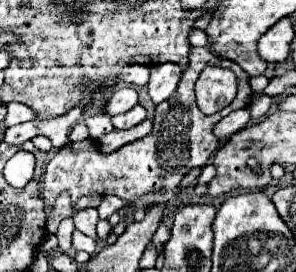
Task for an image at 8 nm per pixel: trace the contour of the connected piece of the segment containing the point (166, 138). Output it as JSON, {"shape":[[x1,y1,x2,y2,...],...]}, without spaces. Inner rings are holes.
{"shape":[[206,47,202,49,192,49,190,51,190,67,184,71,176,93,162,101,156,107,156,115,154,115,154,129,150,135,142,137,140,141,132,141,120,149,116,149,116,153,102,153,96,147,94,139,84,139,84,141,76,141,76,143,68,143,64,145,46,165,44,171,44,187,42,187,42,195,46,199,46,203,50,207,54,207,54,201,60,193,70,193,72,205,76,205,76,201,84,195,118,195,124,201,136,201,140,197,144,197,146,193,156,193,156,191,174,191,178,187,178,183,182,181,182,177,194,169,194,167,204,167,208,163,208,159,216,153,216,135,212,133,214,125,228,115,230,111,242,109,248,105,250,97,252,97,252,89,248,83,248,73,244,69,238,67,238,63,232,63,228,59,220,59,218,55,210,53],[204,65,220,65,220,67,228,67,236,73,238,77,238,95,236,99,228,105,228,109,222,109,214,115,204,115,200,113,196,99,194,99,194,81,198,77,198,73,202,71]]}

